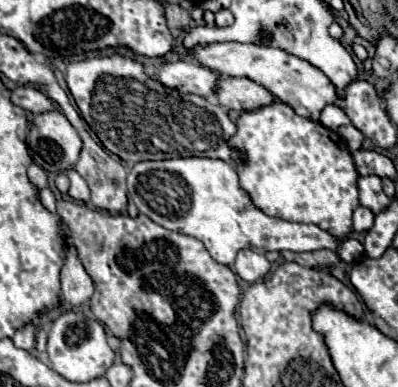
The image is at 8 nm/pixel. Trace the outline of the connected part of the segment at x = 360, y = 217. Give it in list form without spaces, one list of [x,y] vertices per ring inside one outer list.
[[[358,206],[354,210],[354,230],[356,232],[366,232],[370,230],[374,224],[374,212],[370,208],[364,208],[364,206]]]

